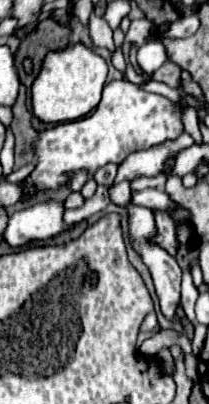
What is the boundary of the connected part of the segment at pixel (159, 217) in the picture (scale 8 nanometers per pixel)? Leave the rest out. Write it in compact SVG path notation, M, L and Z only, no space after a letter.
M153 210L153 214L155 214L155 228L157 228L157 232L151 238L151 242L161 246L171 256L177 256L177 250L179 250L179 240L177 240L179 224L177 224L177 220L165 210Z

